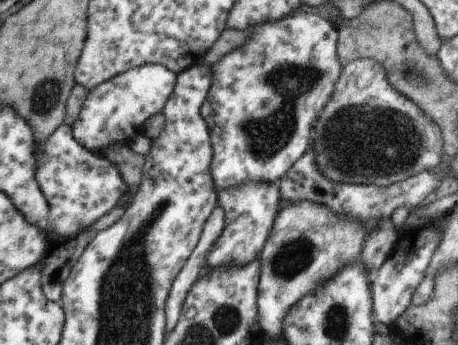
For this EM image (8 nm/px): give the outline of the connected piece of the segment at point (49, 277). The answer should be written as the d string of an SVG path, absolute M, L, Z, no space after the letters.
M43 226L39 227L47 242L47 251L41 259L41 274L39 274L40 288L46 300L58 303L62 292L63 282L69 275L71 266L77 262L79 254L88 244L89 228L79 230L72 236L49 236L49 230L43 231Z

